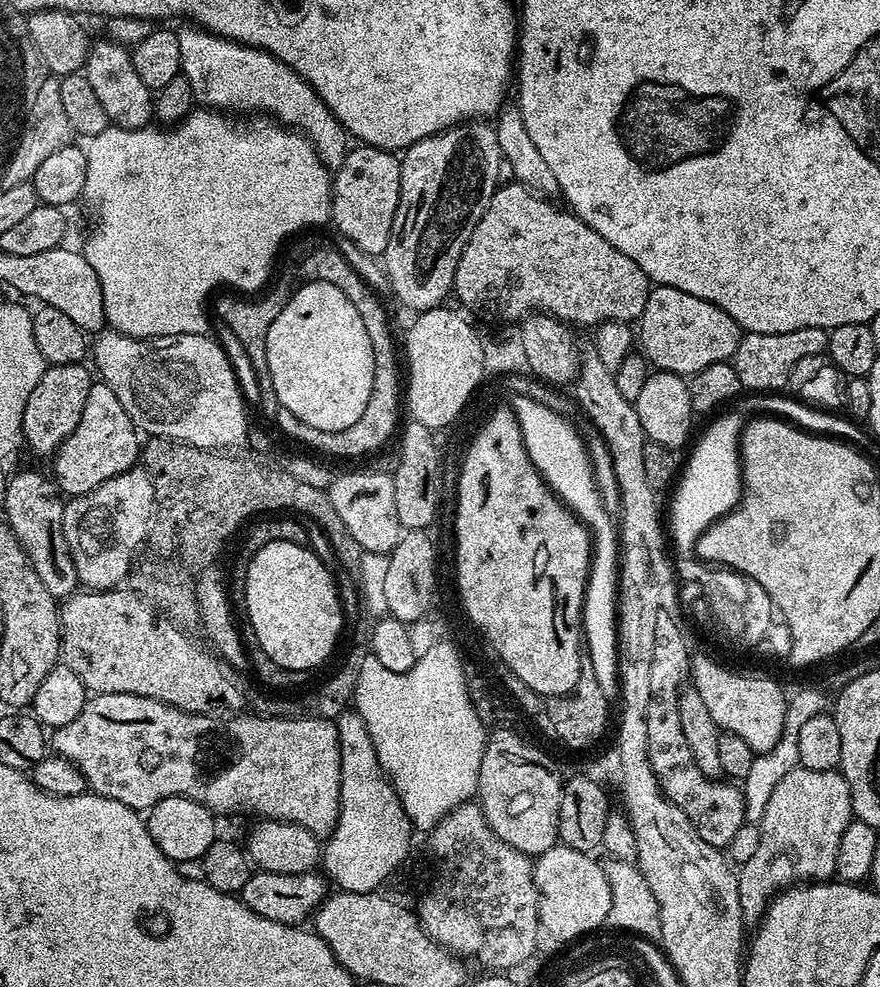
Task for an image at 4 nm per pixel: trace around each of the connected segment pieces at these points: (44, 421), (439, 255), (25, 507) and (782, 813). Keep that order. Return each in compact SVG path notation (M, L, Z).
M83 363L45 367L34 390L30 390L22 418L22 440L38 455L51 457L60 443L72 433L74 426L78 426L78 418L82 418L82 410L86 410L86 398L94 383L93 373L88 373L84 367Z
M488 122L455 124L453 128L448 128L445 132L439 132L433 136L422 138L408 148L403 149L400 161L400 197L398 198L398 210L394 214L394 226L390 230L390 242L386 246L382 257L382 267L387 275L388 287L391 294L396 295L406 307L413 308L413 313L419 314L427 311L429 308L441 307L446 301L444 299L450 296L450 293L453 291L452 283L454 282L454 274L458 270L458 258L462 258L462 250L466 246L470 234L474 234L474 226L478 226L482 214L486 214L486 206L490 202L492 195L496 192L498 181L501 179L501 177L499 178L500 164L502 168L502 157L500 147L498 146L496 130Z
M20 472L17 476L9 475L7 477L8 485L6 486L5 506L3 511L8 514L6 522L14 530L34 574L42 578L42 586L50 590L50 594L57 598L67 598L77 591L78 579L76 576L76 557L74 549L68 543L64 533L64 505L62 493L55 479L43 476L40 472Z
M799 766L790 770L774 786L770 800L766 804L765 814L758 823L760 830L758 850L751 855L749 861L742 864L738 872L738 894L745 925L755 925L767 912L769 904L777 894L793 886L803 885L805 882L831 881L836 876L839 843L842 841L843 832L853 820L852 795L843 772L810 770Z

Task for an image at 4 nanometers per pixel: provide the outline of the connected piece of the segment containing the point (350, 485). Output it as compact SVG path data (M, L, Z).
M362 466L357 472L340 472L328 487L327 494L330 502L334 502L334 510L342 514L346 530L354 534L354 542L358 542L365 553L391 553L402 535L392 474L374 473L369 466Z

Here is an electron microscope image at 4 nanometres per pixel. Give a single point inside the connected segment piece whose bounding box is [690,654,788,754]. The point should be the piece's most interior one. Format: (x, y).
(753, 708)

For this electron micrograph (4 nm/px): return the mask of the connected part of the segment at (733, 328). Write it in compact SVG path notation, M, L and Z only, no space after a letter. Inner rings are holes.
M665 284L653 287L638 321L638 348L653 369L691 378L706 366L731 361L742 329L726 310Z

